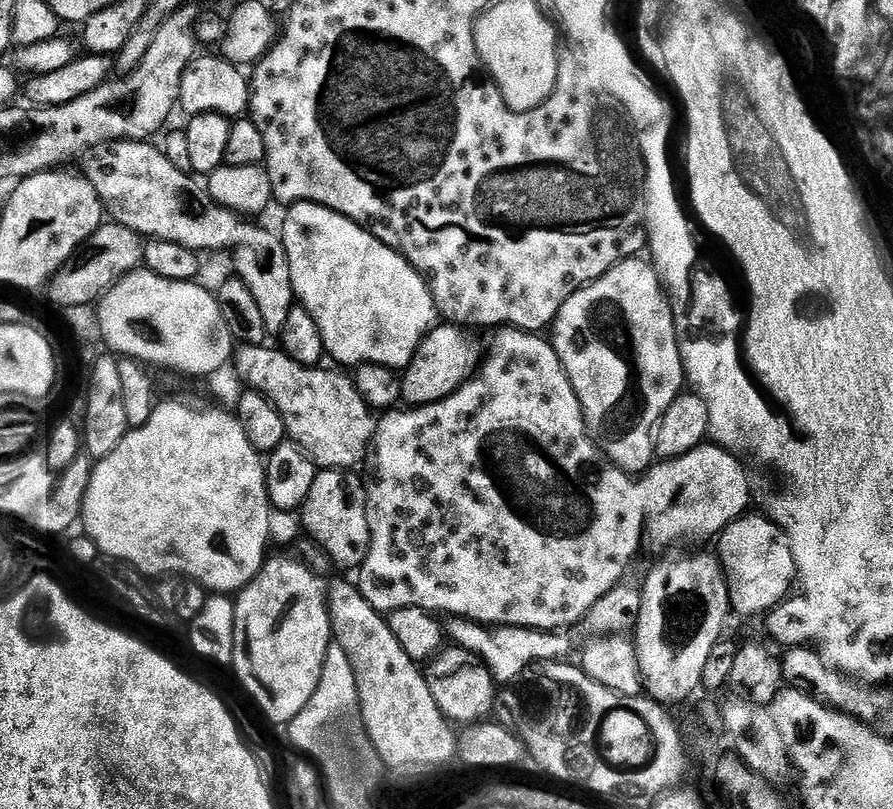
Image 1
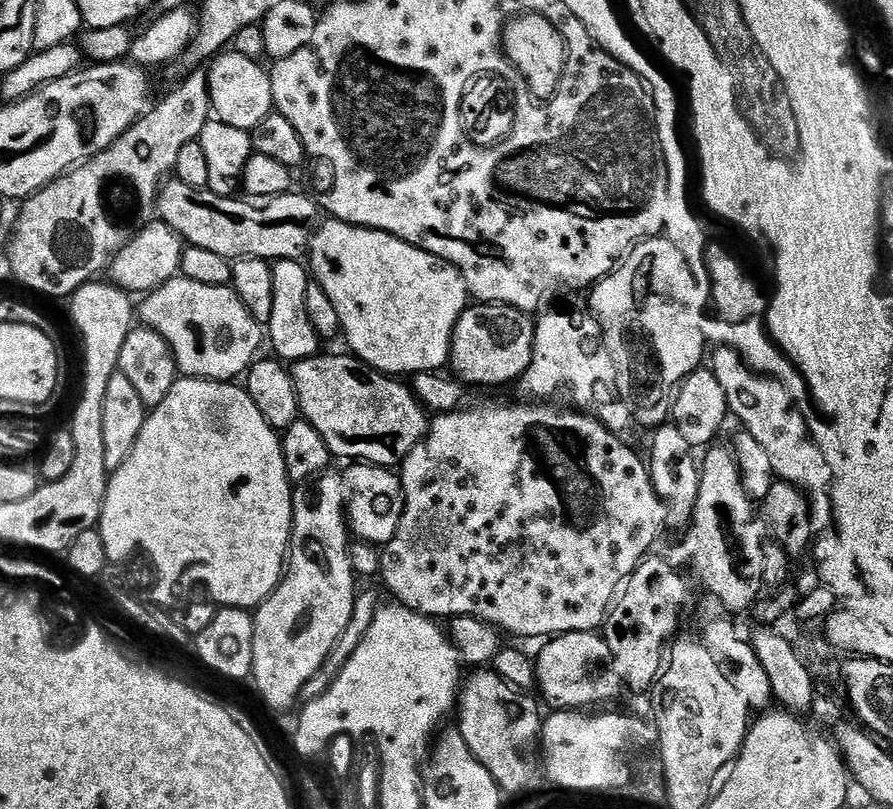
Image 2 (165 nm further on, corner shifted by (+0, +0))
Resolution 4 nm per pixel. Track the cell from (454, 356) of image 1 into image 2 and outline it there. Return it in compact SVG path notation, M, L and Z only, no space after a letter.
M477 303L465 308L456 323L456 329L452 331L451 375L465 386L477 384L480 388L496 388L499 384L508 384L511 380L524 378L537 348L534 324L527 315L516 315L500 306Z

